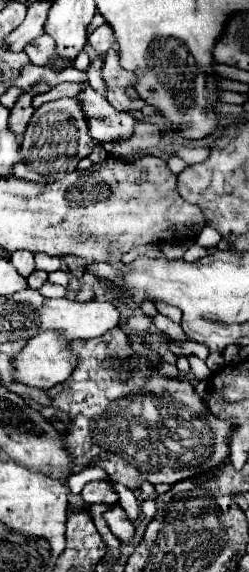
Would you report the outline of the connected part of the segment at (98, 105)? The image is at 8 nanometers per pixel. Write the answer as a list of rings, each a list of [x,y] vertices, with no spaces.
[[[85,83],[83,91],[77,95],[77,101],[81,103],[89,135],[97,143],[115,141],[115,137],[127,137],[127,133],[131,133],[135,119],[129,113],[115,111],[115,107],[111,107],[103,95],[91,89],[89,83]]]

